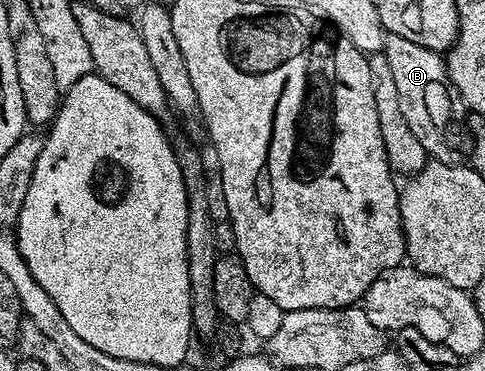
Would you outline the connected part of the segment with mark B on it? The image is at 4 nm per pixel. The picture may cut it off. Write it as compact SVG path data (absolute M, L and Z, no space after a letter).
M386 33L383 52L387 56L387 64L395 80L395 89L399 91L403 117L407 119L411 132L415 132L415 140L423 144L430 159L460 163L461 154L449 143L448 138L449 125L453 122L455 91L442 55L431 48L423 48L423 44L415 44L412 40L403 40L403 36L390 33Z

